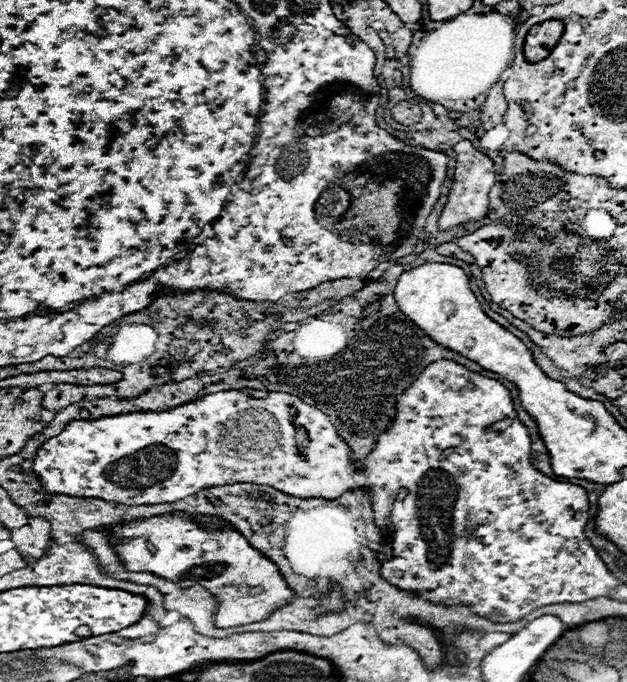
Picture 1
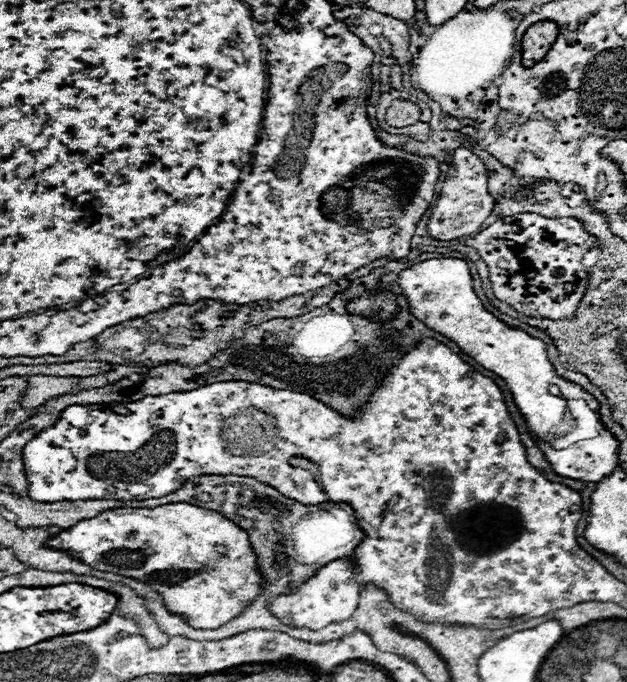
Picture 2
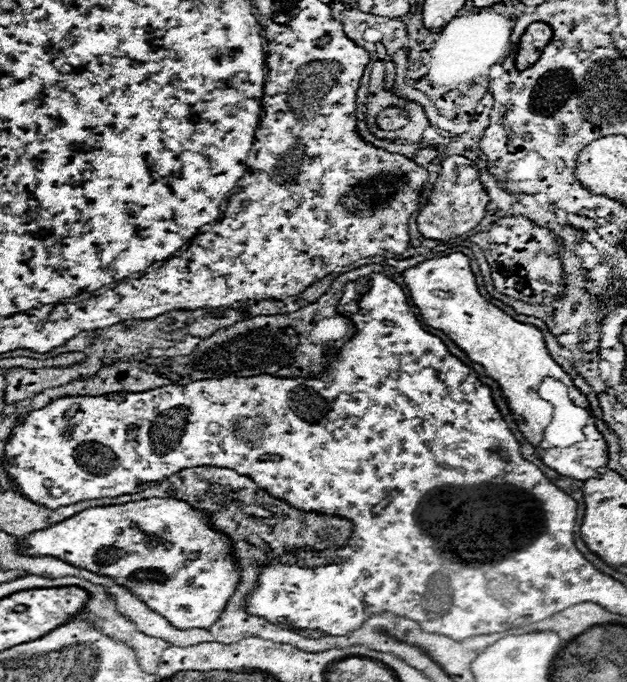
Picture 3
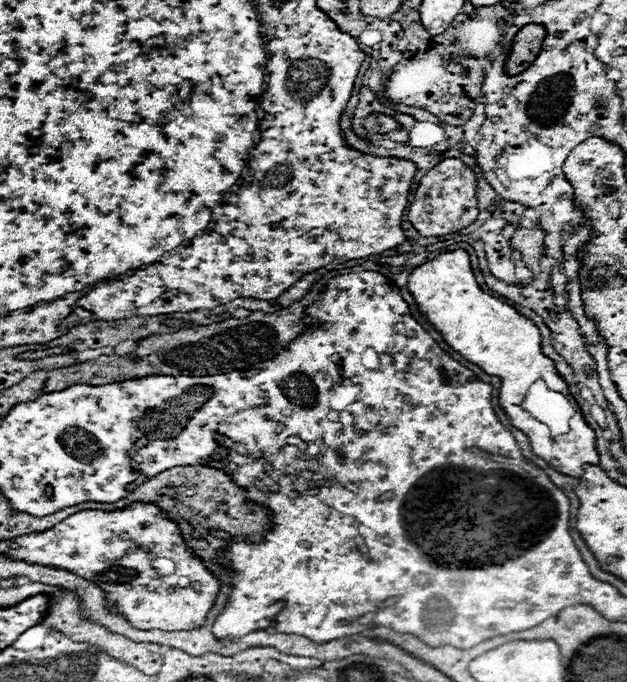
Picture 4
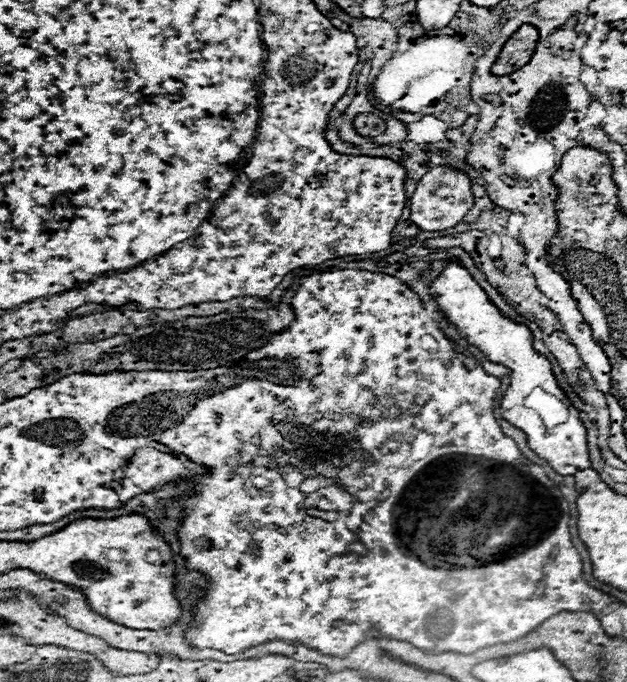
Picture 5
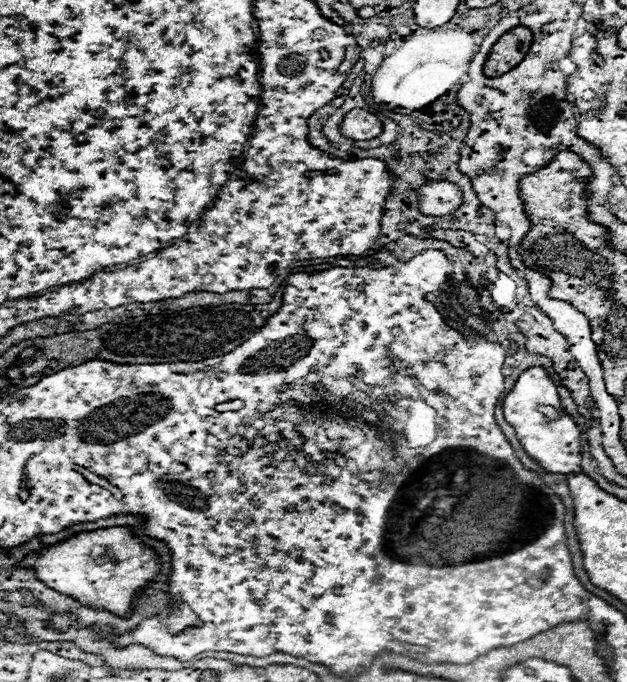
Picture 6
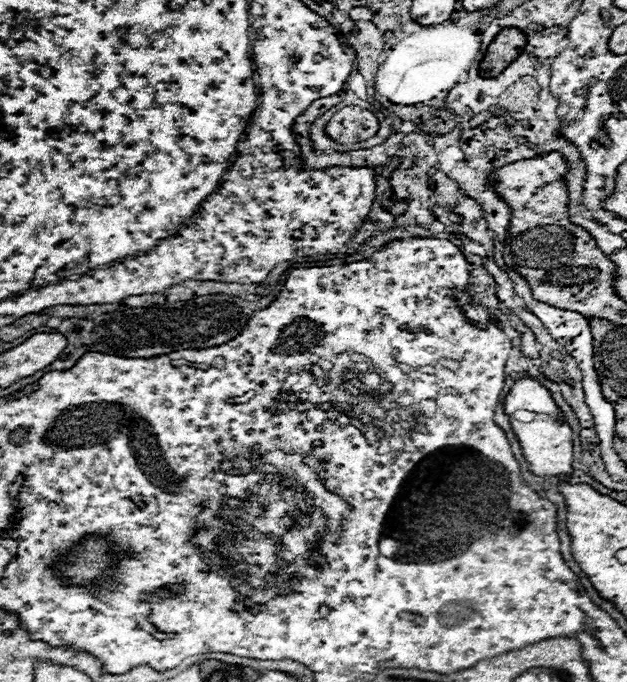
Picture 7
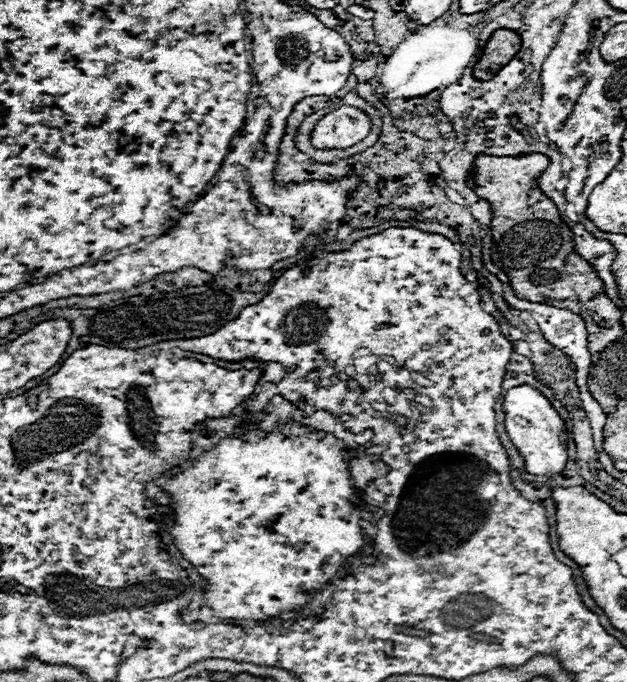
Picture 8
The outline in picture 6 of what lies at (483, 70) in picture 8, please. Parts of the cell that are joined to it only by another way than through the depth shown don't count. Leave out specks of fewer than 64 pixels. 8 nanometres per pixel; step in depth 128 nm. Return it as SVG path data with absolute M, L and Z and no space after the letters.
M516 26L506 32L490 50L490 56L484 64L484 74L498 76L518 66L518 62L522 62L522 58L528 54L532 38L532 30L526 26Z

